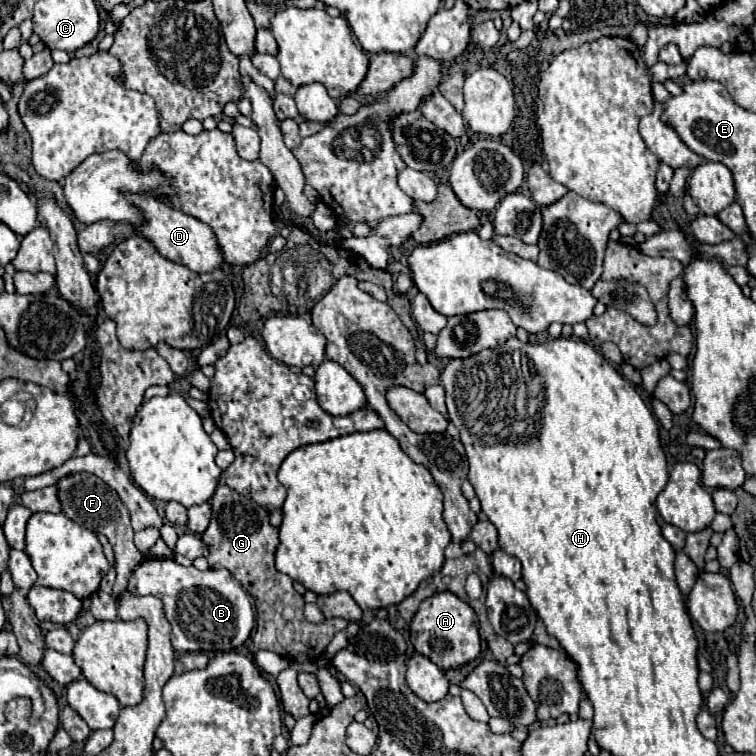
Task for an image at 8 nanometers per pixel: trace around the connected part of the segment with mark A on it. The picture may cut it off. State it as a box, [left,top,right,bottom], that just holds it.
[411,591,481,669]

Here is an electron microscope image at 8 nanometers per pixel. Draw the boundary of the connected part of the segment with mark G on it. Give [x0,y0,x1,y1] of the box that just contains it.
[201,483,347,663]

